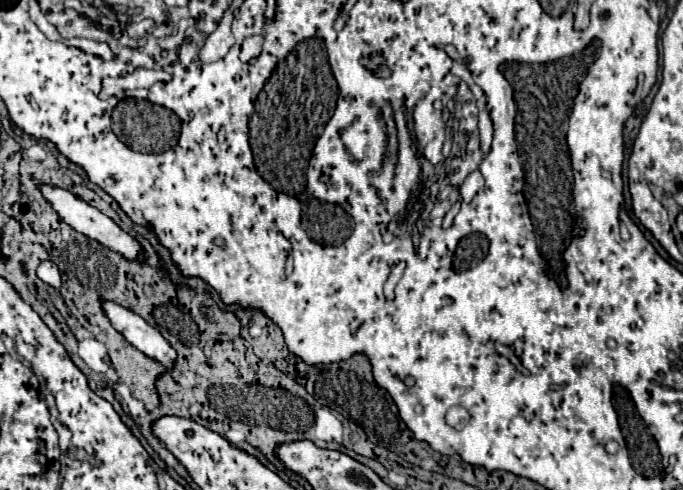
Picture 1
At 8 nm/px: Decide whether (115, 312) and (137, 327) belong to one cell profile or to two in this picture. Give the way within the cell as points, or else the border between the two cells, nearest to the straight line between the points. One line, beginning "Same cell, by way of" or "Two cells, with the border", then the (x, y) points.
Same cell, by way of (127, 320)

